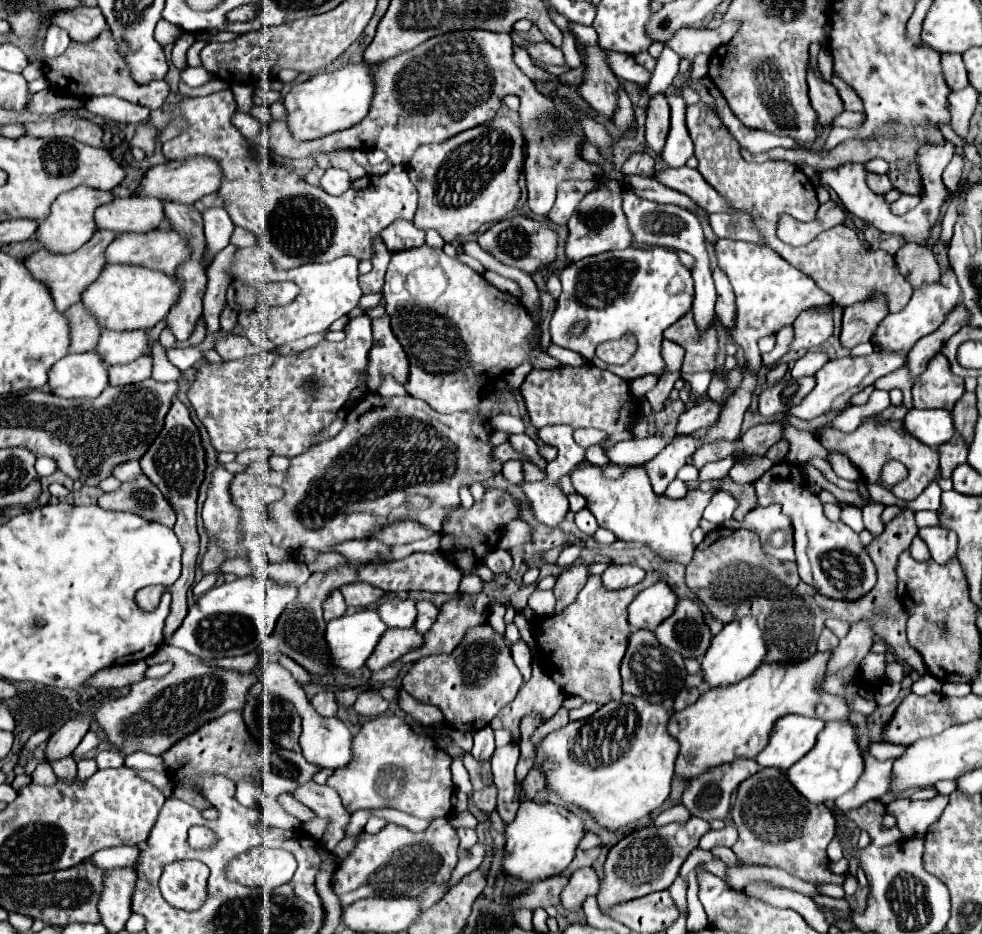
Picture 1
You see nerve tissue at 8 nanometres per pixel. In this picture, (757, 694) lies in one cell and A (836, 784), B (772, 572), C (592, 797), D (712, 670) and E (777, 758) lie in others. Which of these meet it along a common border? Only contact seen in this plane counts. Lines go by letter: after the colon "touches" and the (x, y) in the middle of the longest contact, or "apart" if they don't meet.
A: touches (836, 718)
B: touches (791, 662)
C: touches (677, 740)
D: touches (737, 681)
E: touches (781, 717)

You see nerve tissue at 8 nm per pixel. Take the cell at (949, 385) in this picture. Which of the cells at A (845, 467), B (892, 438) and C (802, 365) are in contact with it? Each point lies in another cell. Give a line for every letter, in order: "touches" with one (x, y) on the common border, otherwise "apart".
A: apart
B: apart
C: apart

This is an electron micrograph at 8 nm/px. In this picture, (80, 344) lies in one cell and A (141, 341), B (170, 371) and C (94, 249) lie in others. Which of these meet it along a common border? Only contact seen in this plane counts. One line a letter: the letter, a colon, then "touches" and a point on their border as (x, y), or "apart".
A: touches (98, 339)
B: apart
C: touches (72, 304)

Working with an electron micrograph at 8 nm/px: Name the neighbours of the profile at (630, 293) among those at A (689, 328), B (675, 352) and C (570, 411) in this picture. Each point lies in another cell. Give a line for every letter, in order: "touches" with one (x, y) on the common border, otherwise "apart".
A: touches (674, 323)
B: touches (662, 355)
C: touches (607, 370)

